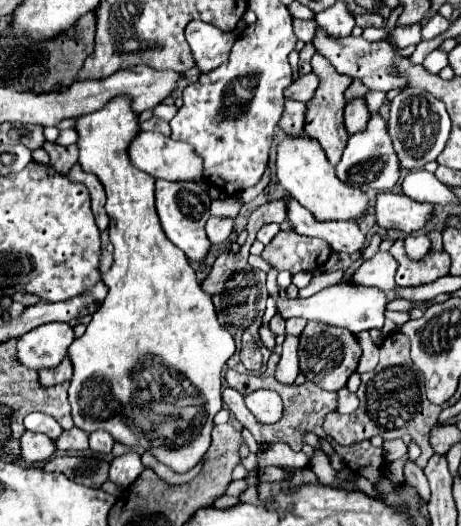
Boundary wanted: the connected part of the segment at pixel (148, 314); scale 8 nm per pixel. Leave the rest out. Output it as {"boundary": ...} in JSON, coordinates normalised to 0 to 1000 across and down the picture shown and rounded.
{"boundary":[[[258,183],[215,213],[167,224],[163,240],[171,266],[171,312],[184,327],[206,331],[232,365],[228,399],[236,407],[236,456],[245,464],[245,506],[223,521],[236,559],[219,586],[202,597],[176,643],[150,658],[158,719],[150,734],[154,791],[167,814],[189,825],[206,817],[236,821],[249,840],[271,848],[319,844],[315,856],[375,897],[410,897],[449,859],[458,844],[462,795],[484,776],[479,760],[479,703],[510,673],[505,639],[471,612],[471,593],[458,563],[432,544],[410,490],[358,452],[349,437],[336,384],[332,338],[297,323],[275,297],[275,278],[297,255],[297,217],[284,209],[284,190]]]}

